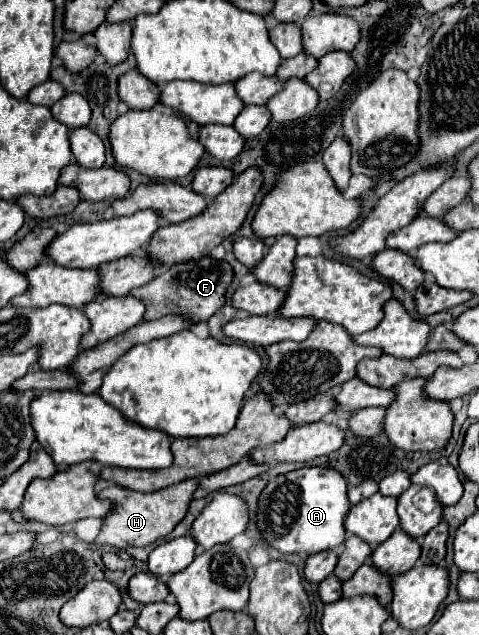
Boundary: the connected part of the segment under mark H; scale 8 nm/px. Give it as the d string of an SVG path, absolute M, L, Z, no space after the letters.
M188 478L182 480L174 486L162 488L158 492L134 492L122 486L110 486L102 490L98 496L112 500L112 510L106 514L104 526L100 534L96 536L94 544L96 546L116 546L116 548L126 548L126 546L148 546L156 542L158 538L168 536L174 526L186 516L188 506L194 498L194 490L198 488L198 478Z

